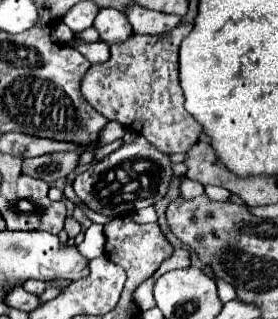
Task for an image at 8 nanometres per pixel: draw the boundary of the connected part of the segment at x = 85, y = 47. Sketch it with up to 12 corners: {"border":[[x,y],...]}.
{"border":[[79,36],[69,42],[91,64],[109,60],[107,42],[83,42]]}

